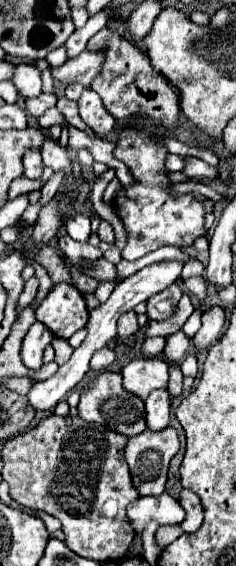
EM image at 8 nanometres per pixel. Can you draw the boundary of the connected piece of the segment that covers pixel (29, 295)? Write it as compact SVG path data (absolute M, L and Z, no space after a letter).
M32 276L26 286L24 286L24 292L20 294L20 300L18 300L18 310L22 310L28 302L32 302L36 298L36 292L38 292L38 280Z

